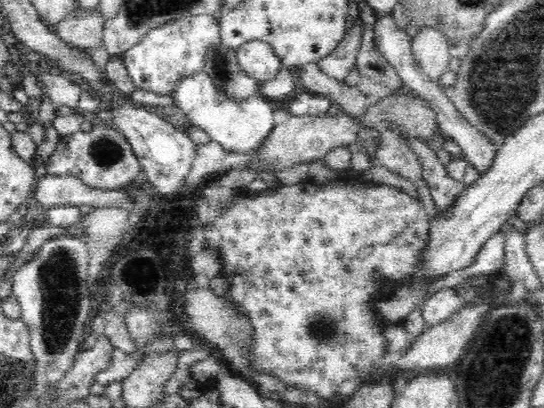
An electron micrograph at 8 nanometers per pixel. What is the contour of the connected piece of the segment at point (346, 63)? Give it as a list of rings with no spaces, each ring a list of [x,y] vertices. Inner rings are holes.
[[[358,16],[354,26],[347,30],[337,47],[327,57],[317,62],[324,74],[343,82],[344,78],[354,70],[363,39],[364,25],[366,24]]]

